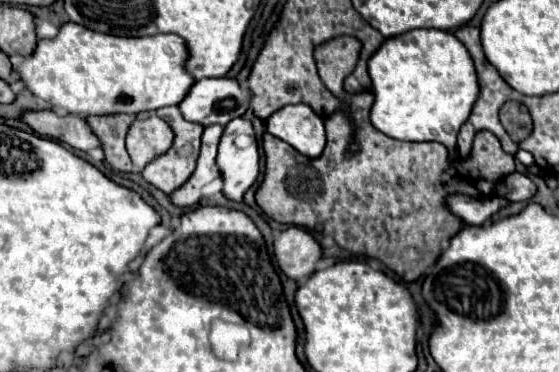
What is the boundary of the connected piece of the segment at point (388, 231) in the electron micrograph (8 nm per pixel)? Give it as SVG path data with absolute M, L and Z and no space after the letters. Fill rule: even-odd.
M351 36L329 40L315 50L323 84L349 110L335 110L325 118L327 144L317 158L307 158L271 134L263 134L265 174L255 192L255 202L269 218L313 232L325 230L341 248L373 256L409 282L435 264L445 242L463 226L457 216L445 210L445 196L451 192L473 198L493 194L497 180L515 170L515 158L505 154L499 140L487 130L475 134L471 156L453 160L453 164L447 148L439 142L399 142L375 130L369 122L373 96L369 92L349 94L343 90L343 78L355 68L359 50L359 40ZM353 144L359 146L357 152L351 150Z

